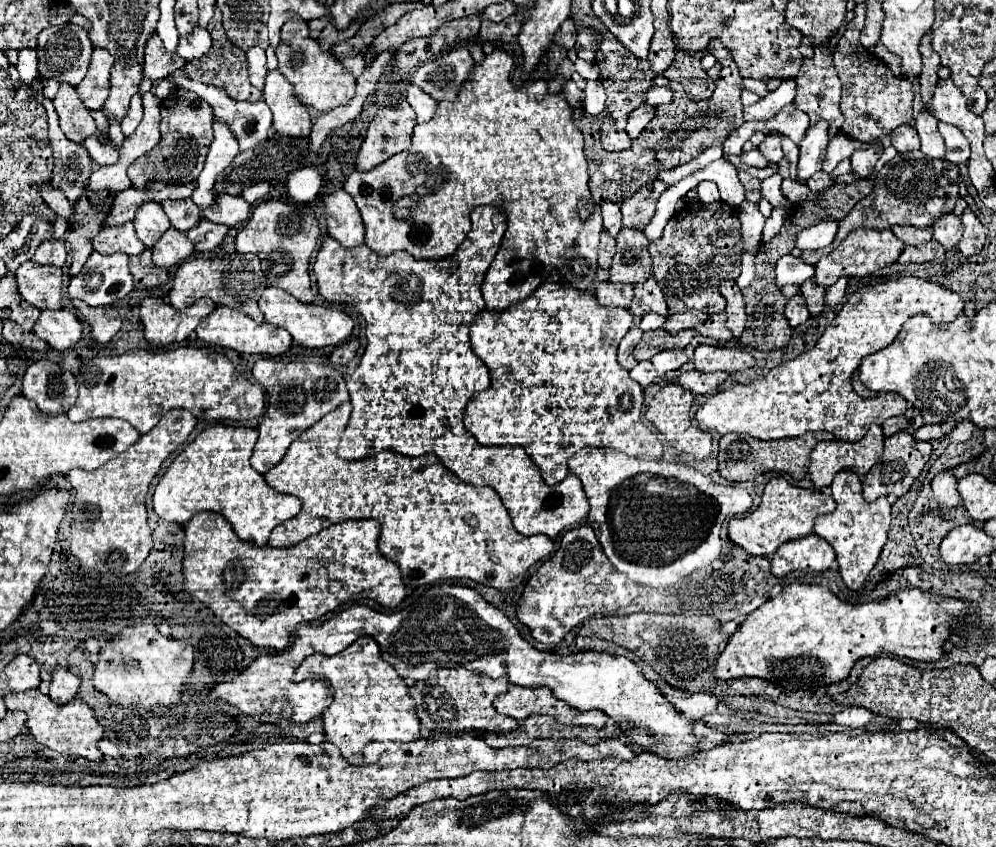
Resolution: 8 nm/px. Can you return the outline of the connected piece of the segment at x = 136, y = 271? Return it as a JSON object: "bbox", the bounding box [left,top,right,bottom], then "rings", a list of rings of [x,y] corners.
{"bbox":[130,249,168,287],"rings":[[[146,249],[140,255],[130,257],[130,273],[134,275],[134,283],[140,287],[156,287],[168,281],[168,269],[156,267],[150,255],[152,251]]]}

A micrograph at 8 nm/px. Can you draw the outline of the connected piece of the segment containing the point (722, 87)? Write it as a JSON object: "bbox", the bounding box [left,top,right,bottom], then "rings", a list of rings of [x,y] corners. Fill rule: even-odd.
{"bbox":[574,39,744,203],"rings":[[[718,39],[710,41],[708,51],[718,59],[722,65],[720,77],[716,81],[716,89],[708,101],[690,101],[682,89],[682,85],[672,83],[674,91],[674,101],[668,105],[660,105],[656,111],[656,117],[646,125],[644,133],[632,141],[630,151],[620,151],[620,153],[608,153],[602,151],[600,145],[600,135],[598,129],[602,125],[602,119],[606,115],[600,113],[598,117],[588,115],[582,107],[574,109],[574,123],[580,127],[584,133],[584,153],[588,159],[588,173],[590,173],[590,191],[596,203],[602,201],[616,201],[622,203],[622,199],[628,199],[634,195],[644,183],[652,183],[656,179],[656,173],[660,169],[672,169],[678,167],[692,157],[698,155],[698,151],[724,141],[730,137],[732,131],[736,131],[744,119],[742,119],[742,75],[738,73],[736,63],[730,59],[730,51],[718,43]]]}

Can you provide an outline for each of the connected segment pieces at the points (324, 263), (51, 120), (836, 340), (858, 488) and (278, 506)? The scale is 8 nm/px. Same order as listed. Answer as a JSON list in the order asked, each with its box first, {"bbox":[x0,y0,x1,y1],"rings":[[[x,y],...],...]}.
[{"bbox":[314,205,590,539],"rings":[[[480,205],[472,211],[472,229],[456,253],[436,261],[414,259],[408,251],[396,251],[390,257],[382,257],[370,251],[366,245],[342,247],[332,237],[324,239],[314,261],[314,275],[320,295],[334,305],[348,303],[358,307],[368,325],[366,351],[354,375],[348,377],[348,391],[354,409],[346,429],[340,435],[338,455],[342,459],[354,461],[384,449],[392,449],[408,457],[420,457],[432,451],[442,465],[446,465],[462,481],[470,485],[494,487],[500,493],[514,527],[522,535],[544,533],[554,539],[560,531],[580,523],[588,515],[590,507],[580,479],[576,475],[568,475],[564,481],[550,487],[542,481],[538,467],[532,463],[524,447],[484,447],[462,425],[468,399],[476,391],[490,387],[488,367],[472,351],[468,329],[474,315],[484,309],[480,283],[500,247],[506,227],[506,213],[500,207]]]},{"bbox":[42,99,94,203],"rings":[[[50,99],[42,101],[46,115],[48,115],[48,131],[50,131],[50,143],[54,149],[54,173],[52,173],[52,185],[62,189],[68,201],[74,203],[84,193],[88,177],[92,173],[94,161],[86,153],[86,149],[78,143],[72,143],[64,137],[58,115],[54,111],[54,105]]]},{"bbox":[696,277,964,441],"rings":[[[898,277],[898,279],[890,279],[884,283],[874,283],[874,285],[856,289],[846,299],[840,313],[836,315],[838,323],[830,321],[812,351],[806,351],[806,353],[798,355],[796,359],[774,367],[766,377],[756,379],[750,385],[734,385],[732,389],[724,389],[724,391],[712,395],[704,405],[698,407],[696,421],[708,429],[714,429],[720,435],[748,433],[748,435],[752,435],[756,439],[764,439],[764,441],[798,437],[808,431],[830,431],[836,439],[860,441],[872,423],[882,425],[888,417],[902,415],[908,409],[908,401],[898,393],[890,393],[890,401],[886,401],[886,393],[878,395],[878,397],[870,397],[870,399],[862,399],[860,395],[854,393],[850,375],[858,369],[860,359],[868,353],[876,353],[878,349],[888,347],[892,343],[892,339],[896,339],[896,335],[900,333],[904,321],[916,313],[930,315],[934,323],[946,323],[946,321],[952,321],[958,315],[962,315],[962,309],[964,309],[964,303],[958,297],[958,293],[954,293],[938,283],[924,281],[920,277]]]},{"bbox":[814,471,890,589],"rings":[[[842,471],[834,477],[832,485],[832,497],[836,501],[836,509],[828,515],[822,515],[816,519],[814,533],[826,539],[834,551],[836,561],[840,565],[840,575],[850,589],[860,589],[866,581],[868,573],[878,561],[878,555],[888,539],[888,527],[890,527],[890,503],[886,497],[878,497],[874,503],[866,503],[862,497],[862,481],[852,471]]]},{"bbox":[154,425,302,545],"rings":[[[208,425],[166,469],[154,491],[154,511],[170,523],[186,525],[200,511],[224,515],[236,535],[256,545],[266,545],[272,529],[302,509],[302,501],[268,487],[264,477],[252,469],[250,455],[258,441],[258,429],[234,425]]]}]

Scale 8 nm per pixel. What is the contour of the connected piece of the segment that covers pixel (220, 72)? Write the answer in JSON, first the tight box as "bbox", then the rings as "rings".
{"bbox":[186,7,262,101],"rings":[[[216,7],[214,17],[212,17],[212,21],[208,23],[206,29],[208,29],[210,35],[212,35],[212,47],[210,47],[210,51],[208,51],[202,59],[198,59],[198,61],[194,61],[194,63],[186,63],[186,73],[190,75],[190,79],[196,79],[196,81],[204,81],[204,83],[212,83],[212,85],[216,85],[216,87],[222,87],[222,89],[224,89],[232,99],[236,99],[236,101],[260,101],[260,99],[262,99],[262,91],[254,89],[254,87],[250,85],[250,81],[248,81],[246,55],[244,55],[242,49],[234,47],[234,45],[228,41],[226,33],[224,33],[224,27],[222,27],[222,21],[220,21],[220,11],[218,11],[218,7]]]}

